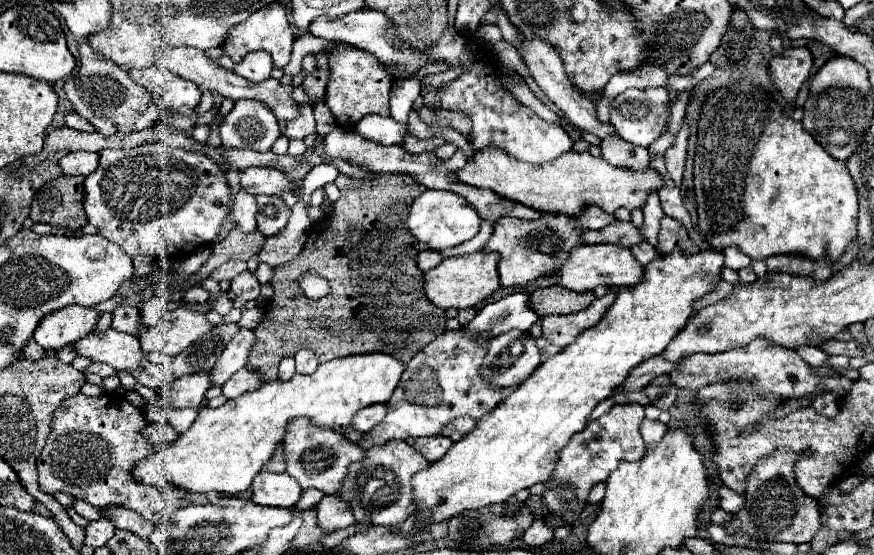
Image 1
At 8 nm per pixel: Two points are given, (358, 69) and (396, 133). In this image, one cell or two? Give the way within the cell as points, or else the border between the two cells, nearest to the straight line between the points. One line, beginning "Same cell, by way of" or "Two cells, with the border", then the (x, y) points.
Two cells, with the border (354, 129), (354, 127), (363, 119), (363, 116), (368, 116), (369, 114), (378, 114), (379, 116), (390, 117)

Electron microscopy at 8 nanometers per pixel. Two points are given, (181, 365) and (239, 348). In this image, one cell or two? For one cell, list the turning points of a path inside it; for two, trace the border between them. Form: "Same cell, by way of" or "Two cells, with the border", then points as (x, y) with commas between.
Two cells, with the border (208, 374), (217, 363), (217, 360), (219, 360), (219, 356), (223, 353), (225, 346), (231, 343), (236, 333), (240, 332), (240, 329)

